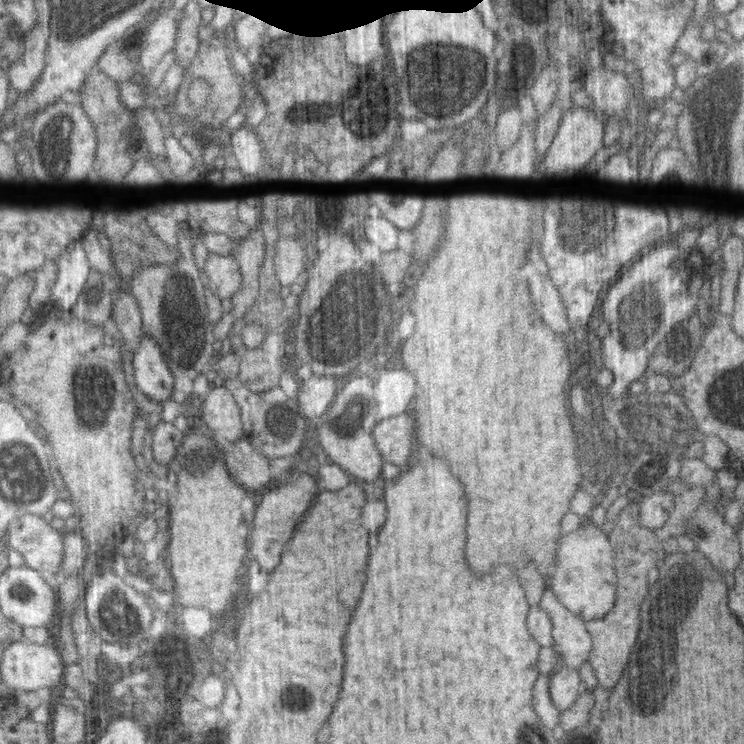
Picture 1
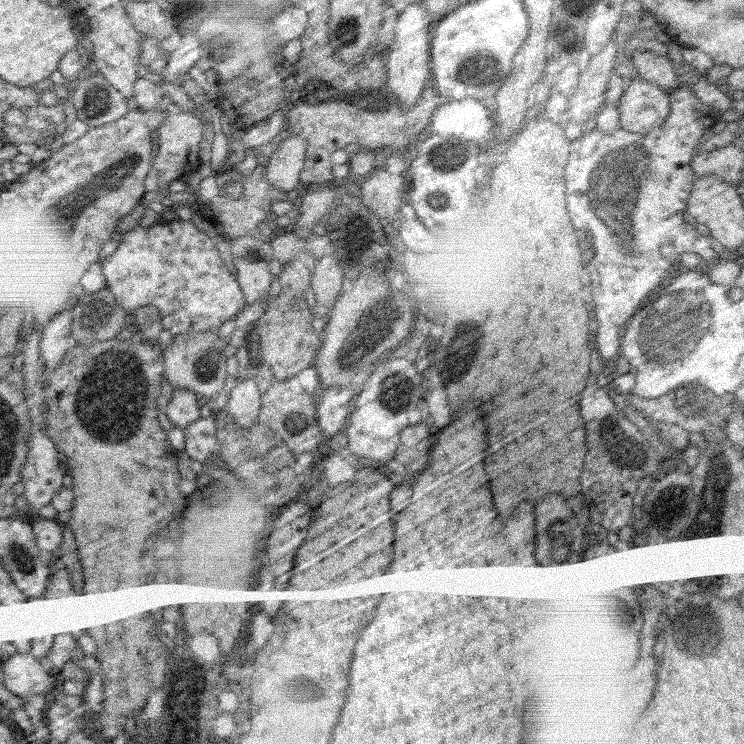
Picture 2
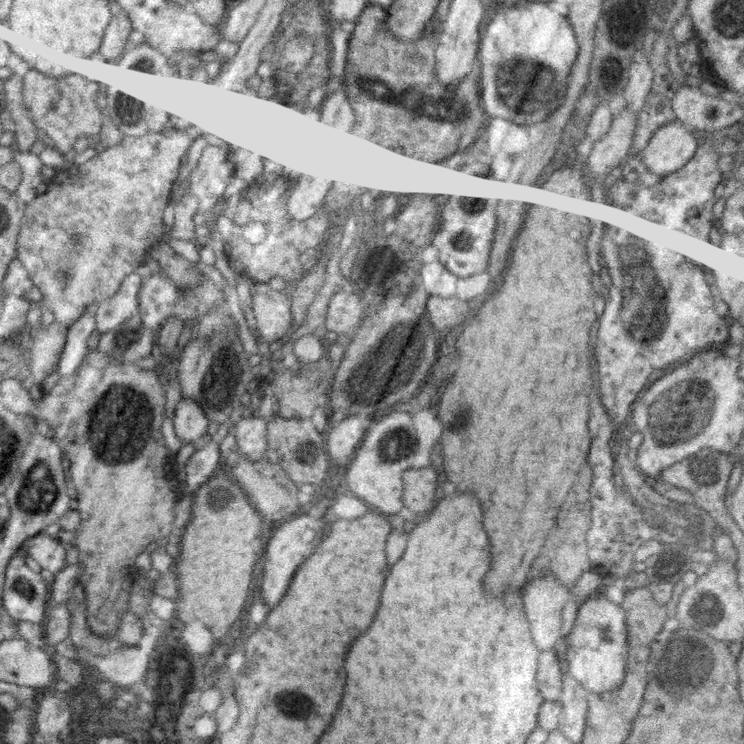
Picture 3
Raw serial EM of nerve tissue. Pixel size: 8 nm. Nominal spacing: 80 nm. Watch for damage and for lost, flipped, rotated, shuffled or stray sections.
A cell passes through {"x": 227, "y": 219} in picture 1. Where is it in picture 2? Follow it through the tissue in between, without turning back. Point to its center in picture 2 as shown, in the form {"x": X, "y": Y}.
{"x": 253, "y": 208}

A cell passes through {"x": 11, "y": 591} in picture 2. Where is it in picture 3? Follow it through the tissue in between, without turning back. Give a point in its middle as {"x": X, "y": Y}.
{"x": 38, "y": 498}

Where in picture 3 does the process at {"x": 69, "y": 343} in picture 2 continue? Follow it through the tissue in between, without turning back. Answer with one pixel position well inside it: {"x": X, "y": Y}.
{"x": 77, "y": 336}

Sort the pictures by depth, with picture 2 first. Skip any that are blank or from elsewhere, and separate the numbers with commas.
2, 3, 1

